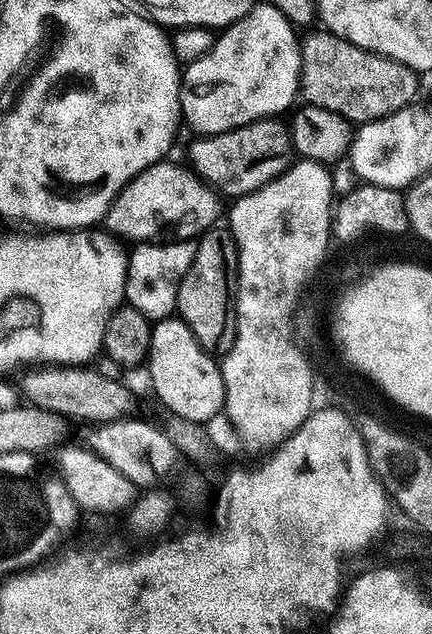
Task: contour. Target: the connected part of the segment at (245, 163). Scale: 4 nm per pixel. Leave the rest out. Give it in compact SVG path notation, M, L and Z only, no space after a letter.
M267 117L256 119L227 131L221 135L193 138L192 148L188 155L191 166L205 183L213 188L225 191L231 197L246 195L257 191L267 183L287 171L294 162L292 133L287 122L279 123L279 118Z

